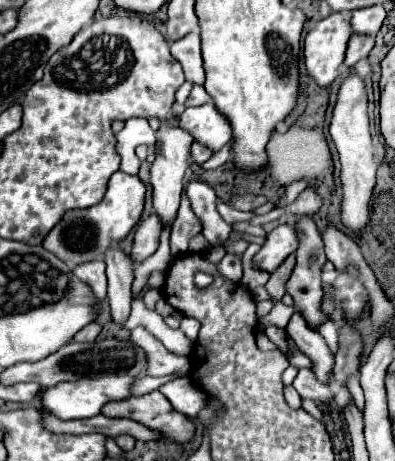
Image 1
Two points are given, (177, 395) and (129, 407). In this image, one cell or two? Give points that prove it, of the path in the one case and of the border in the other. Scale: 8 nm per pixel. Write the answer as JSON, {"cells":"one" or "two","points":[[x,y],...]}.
{"cells":"two","points":[[158,389],[164,396],[166,396],[168,402],[170,402],[170,404],[172,404],[172,406],[178,412],[181,412],[184,416],[193,419]]}

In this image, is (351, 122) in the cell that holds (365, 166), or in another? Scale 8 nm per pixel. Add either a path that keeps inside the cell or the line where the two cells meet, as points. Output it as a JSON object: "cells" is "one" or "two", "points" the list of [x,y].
{"cells":"one","points":[[356,145]]}

